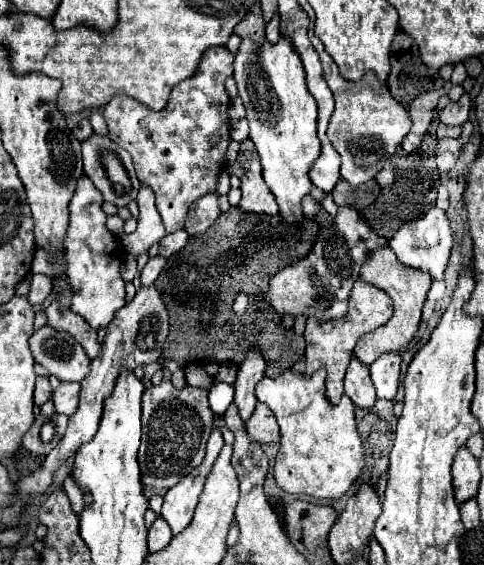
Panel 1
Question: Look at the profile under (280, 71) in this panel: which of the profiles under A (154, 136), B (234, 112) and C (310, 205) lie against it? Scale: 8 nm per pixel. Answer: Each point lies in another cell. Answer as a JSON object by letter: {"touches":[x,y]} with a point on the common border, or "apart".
{"A":{"touches":[232,65]},"B":{"touches":[244,105]},"C":{"touches":[301,205]}}

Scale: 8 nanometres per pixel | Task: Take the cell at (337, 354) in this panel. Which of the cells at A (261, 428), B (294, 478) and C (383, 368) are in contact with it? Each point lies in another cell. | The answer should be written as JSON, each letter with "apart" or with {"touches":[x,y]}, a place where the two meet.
{"A":"apart","B":{"touches":[325,385]},"C":"apart"}

